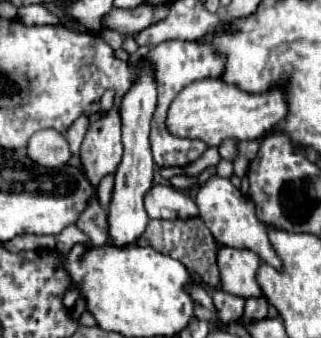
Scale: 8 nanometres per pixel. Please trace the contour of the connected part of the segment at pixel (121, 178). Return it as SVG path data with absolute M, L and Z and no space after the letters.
M143 69L139 75L139 81L129 89L127 97L123 97L123 103L121 103L121 125L123 125L121 131L123 131L125 153L115 171L115 187L113 187L111 203L109 203L109 215L107 215L109 243L115 247L125 247L135 243L143 235L143 229L149 223L149 217L145 211L145 195L153 187L153 173L155 173L155 161L149 147L149 125L153 119L155 103L157 103L155 81L149 69Z

